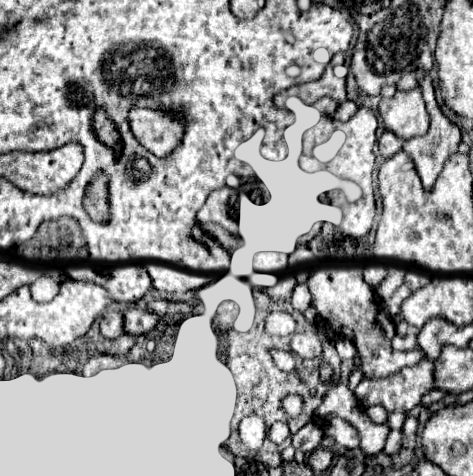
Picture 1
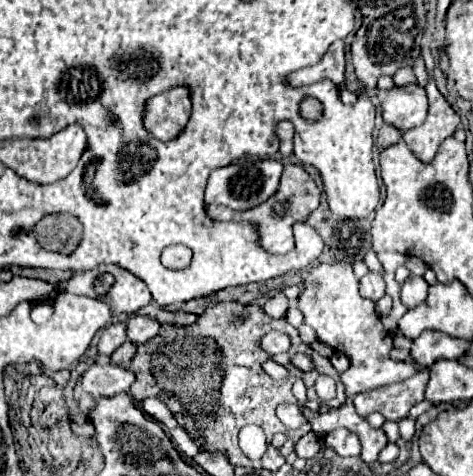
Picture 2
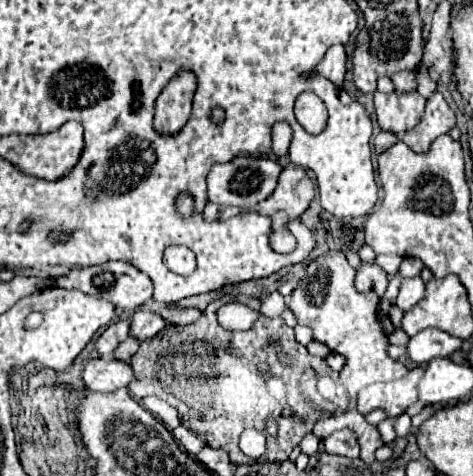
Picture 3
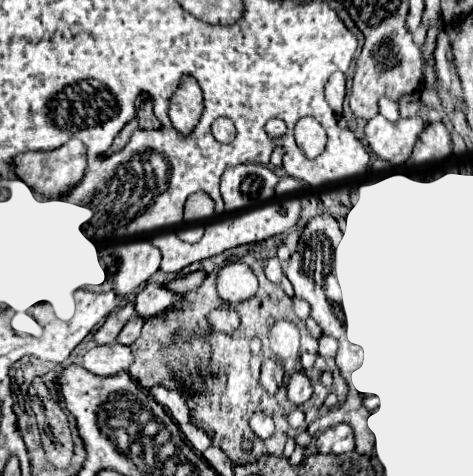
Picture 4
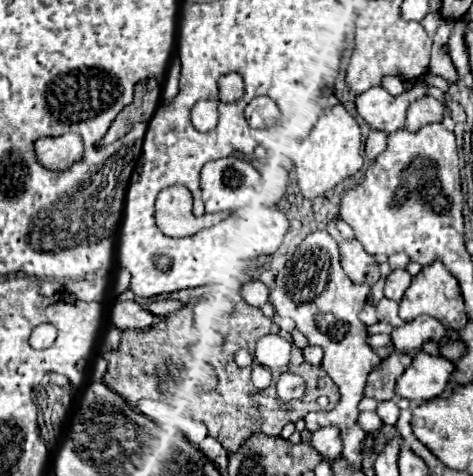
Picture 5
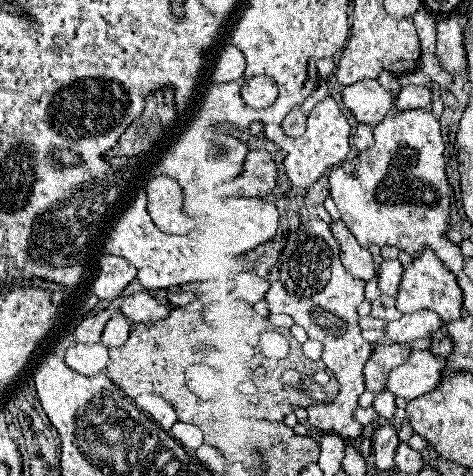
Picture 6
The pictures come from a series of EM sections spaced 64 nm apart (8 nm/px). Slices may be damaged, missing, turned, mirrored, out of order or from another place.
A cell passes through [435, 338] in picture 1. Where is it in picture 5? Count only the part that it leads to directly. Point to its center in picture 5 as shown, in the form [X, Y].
[409, 338]

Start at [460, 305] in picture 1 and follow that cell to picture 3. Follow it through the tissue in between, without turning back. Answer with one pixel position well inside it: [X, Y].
[446, 307]

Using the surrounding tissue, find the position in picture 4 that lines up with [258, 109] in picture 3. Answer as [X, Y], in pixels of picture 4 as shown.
[260, 127]

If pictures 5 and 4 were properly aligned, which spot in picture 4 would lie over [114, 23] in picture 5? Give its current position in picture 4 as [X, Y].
[106, 35]

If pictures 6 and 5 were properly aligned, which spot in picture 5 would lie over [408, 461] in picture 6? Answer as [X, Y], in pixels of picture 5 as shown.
[409, 466]

